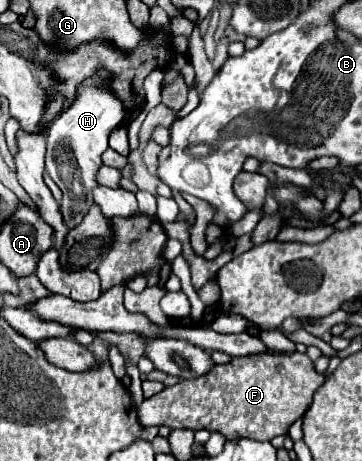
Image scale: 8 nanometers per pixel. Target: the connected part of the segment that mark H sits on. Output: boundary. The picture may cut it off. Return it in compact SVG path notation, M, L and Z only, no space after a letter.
M97 72L93 78L79 86L77 98L69 110L65 110L47 132L47 156L45 170L53 182L61 188L61 216L67 228L81 224L89 208L93 206L93 188L97 188L97 172L103 166L101 154L109 148L109 134L125 118L121 100L107 88L107 72Z

